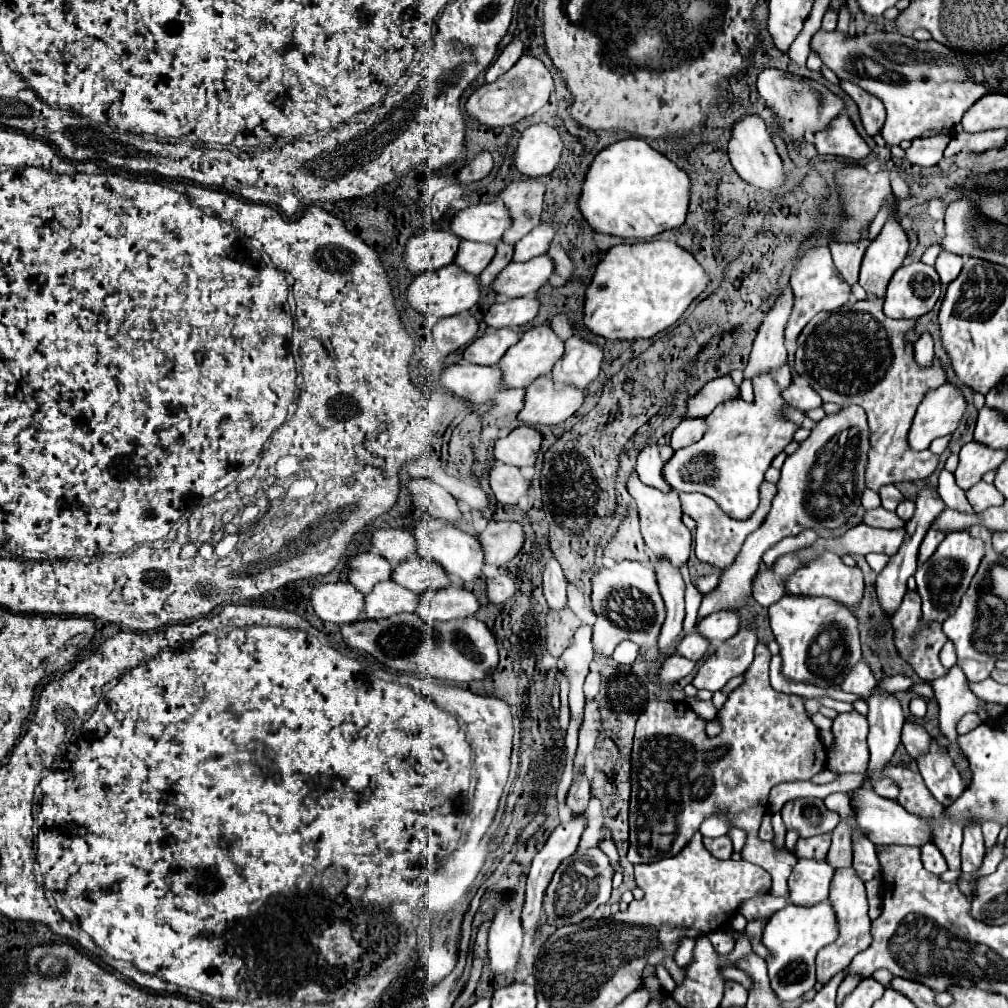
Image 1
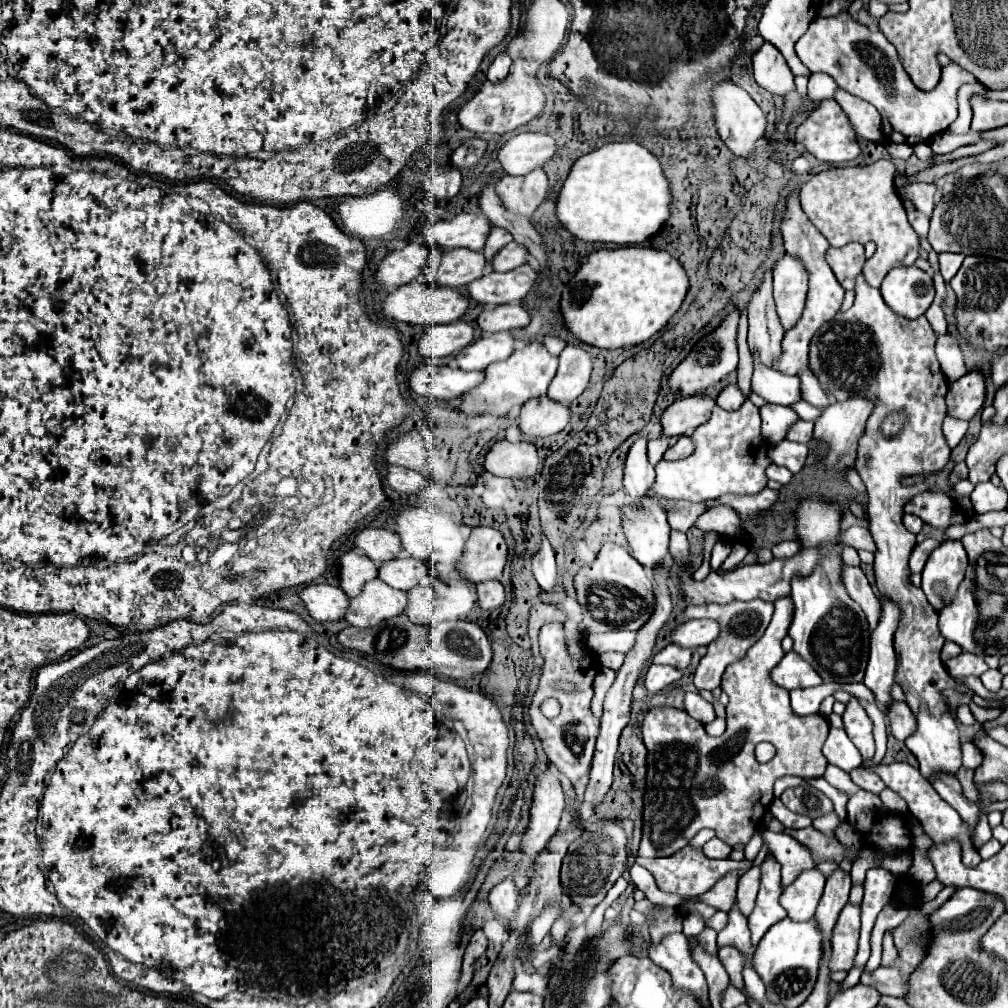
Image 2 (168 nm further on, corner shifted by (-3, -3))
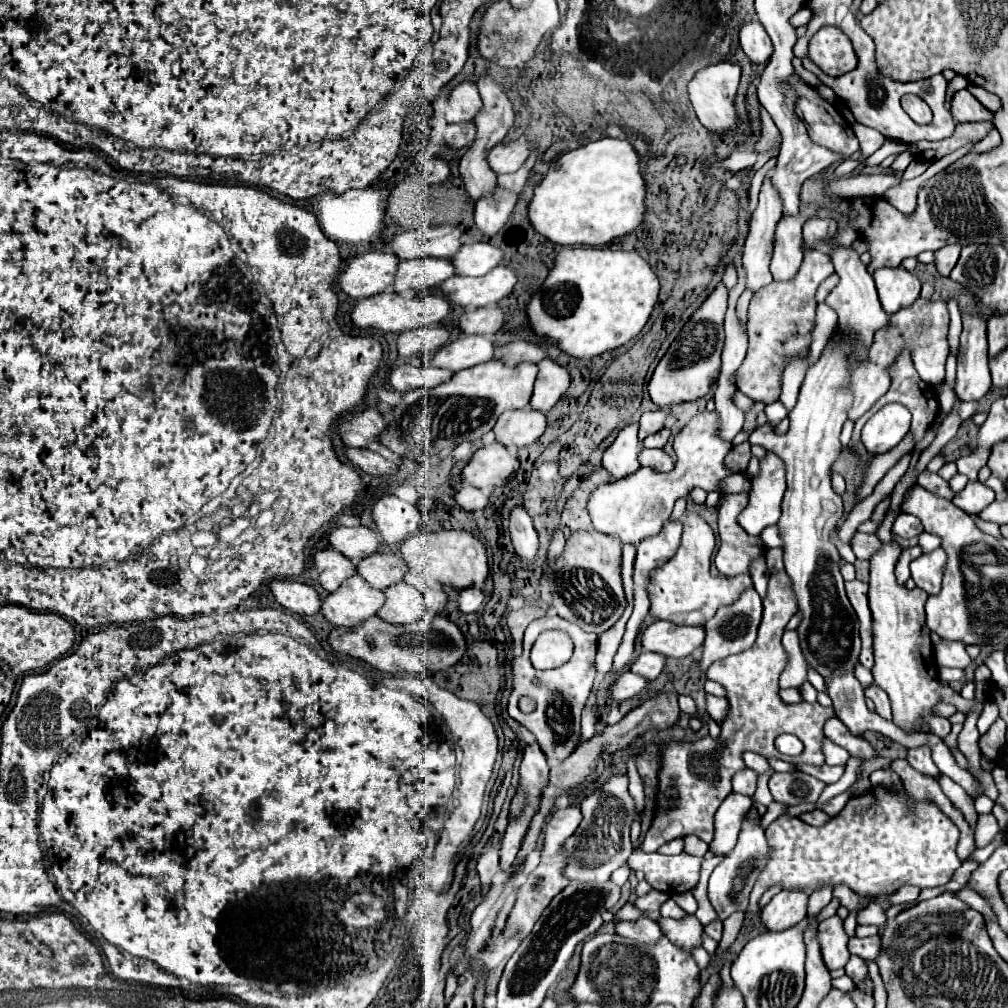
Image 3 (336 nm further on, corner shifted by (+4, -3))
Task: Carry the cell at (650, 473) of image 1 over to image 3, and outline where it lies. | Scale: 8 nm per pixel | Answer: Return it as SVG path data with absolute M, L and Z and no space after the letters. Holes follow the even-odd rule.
M663 428L661 432L657 432L657 434L651 434L651 436L647 436L647 438L643 440L643 448L663 448L663 446L667 444L669 436L671 436L669 428Z

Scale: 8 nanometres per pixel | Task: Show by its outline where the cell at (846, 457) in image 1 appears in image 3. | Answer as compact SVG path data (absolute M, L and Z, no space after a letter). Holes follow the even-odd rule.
M921 298L897 312L891 316L891 324L877 332L875 334L875 342L869 350L869 358L867 362L863 362L857 370L851 372L851 382L849 382L849 388L853 392L853 404L847 412L849 420L855 422L857 418L861 418L887 390L889 390L889 374L887 374L887 366L895 360L895 356L899 354L899 350L903 346L909 346L911 348L911 355L915 369L919 376L937 386L945 380L945 360L947 360L947 354L949 354L949 342L947 342L947 328L949 328L949 312L947 312L947 306L945 302L923 302Z

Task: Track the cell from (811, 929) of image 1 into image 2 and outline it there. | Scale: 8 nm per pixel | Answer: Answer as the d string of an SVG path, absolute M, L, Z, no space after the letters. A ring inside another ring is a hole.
M784 918L774 924L756 946L756 952L752 956L752 968L758 972L762 982L766 980L768 996L810 996L818 976L820 956L822 936L816 928L816 922L792 922Z

